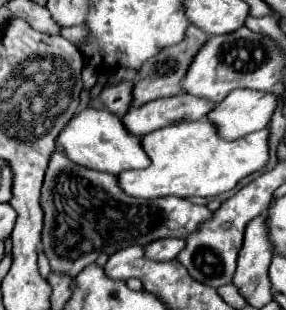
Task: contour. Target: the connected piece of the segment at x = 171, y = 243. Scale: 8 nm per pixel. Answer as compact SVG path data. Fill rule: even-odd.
M168 237L164 241L150 241L148 245L144 245L144 255L148 255L154 261L170 261L176 259L182 249L184 249L184 239Z

